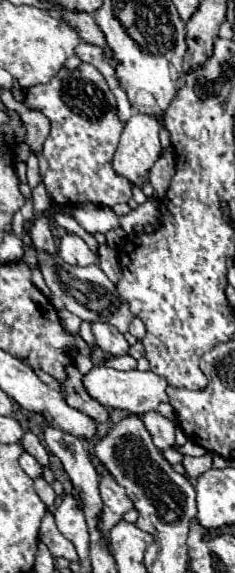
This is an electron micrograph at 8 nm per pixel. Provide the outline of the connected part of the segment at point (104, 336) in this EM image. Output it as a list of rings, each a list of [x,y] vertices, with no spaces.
[[[92,322],[92,334],[96,338],[96,344],[112,356],[122,356],[128,352],[128,342],[126,338],[116,330],[116,326],[106,324],[106,322]]]

